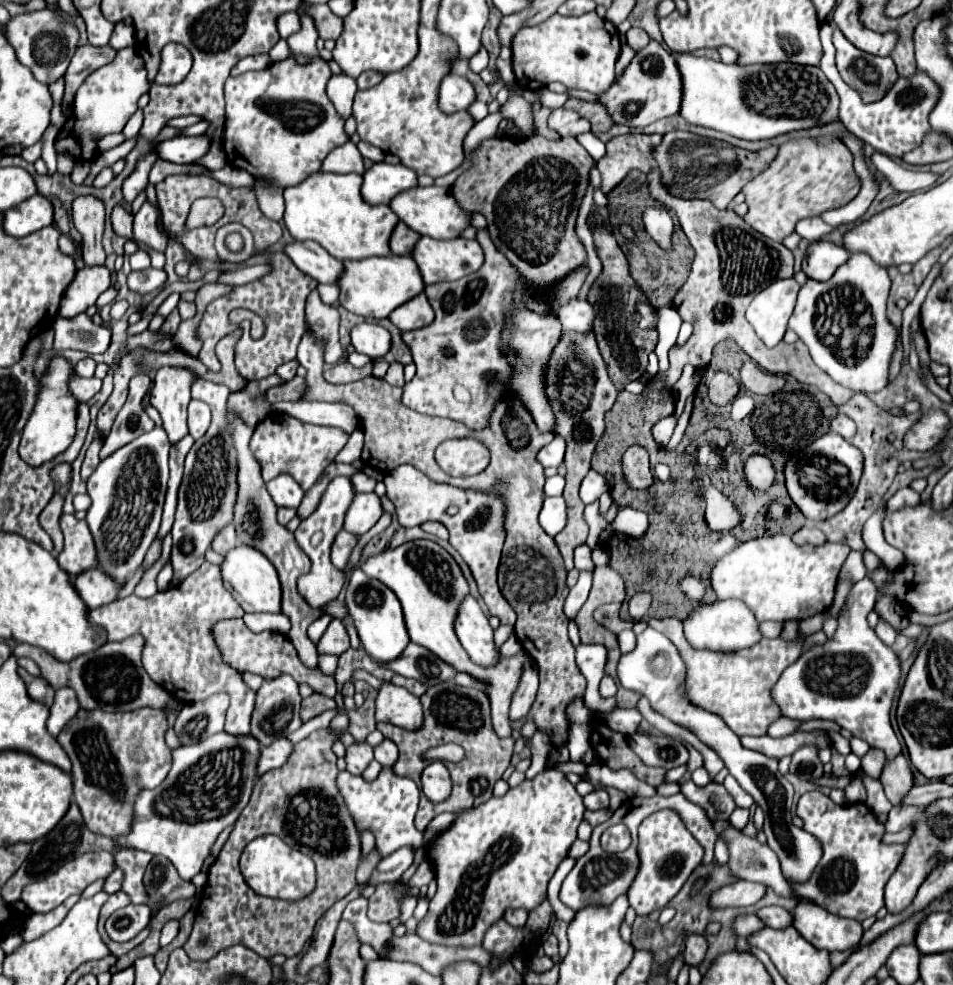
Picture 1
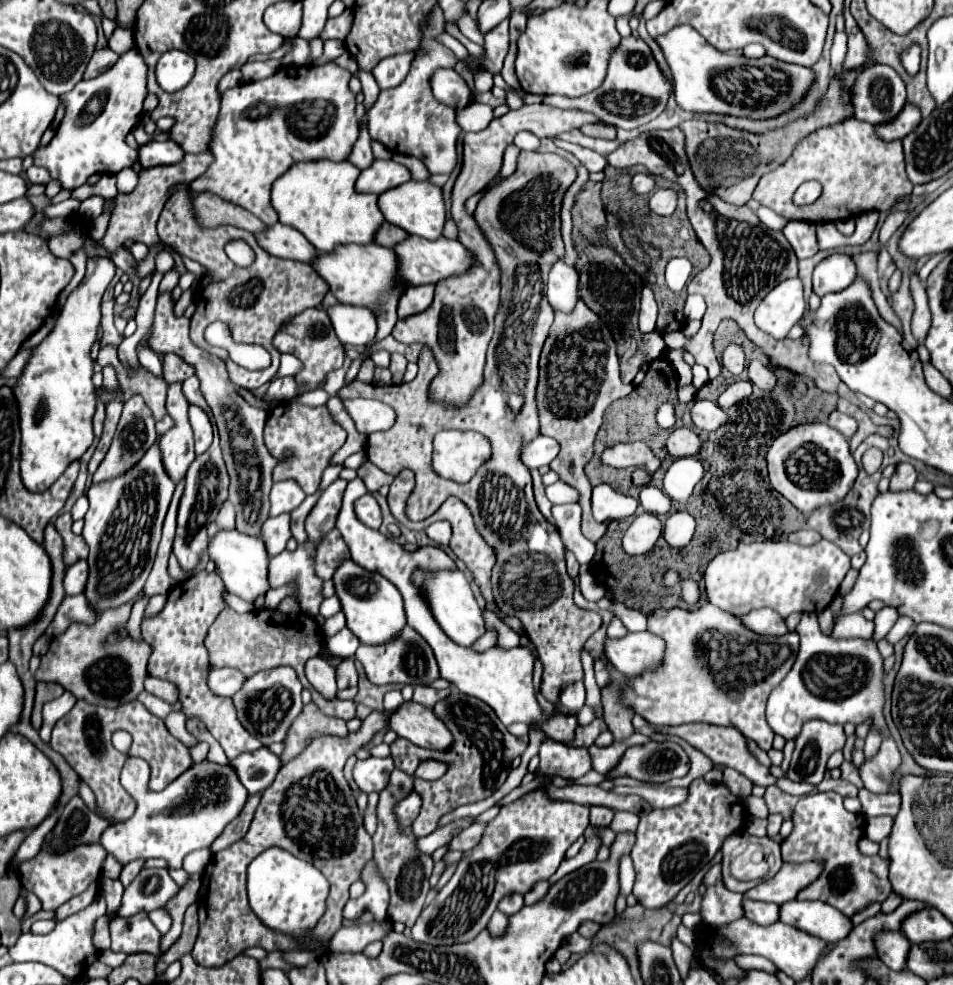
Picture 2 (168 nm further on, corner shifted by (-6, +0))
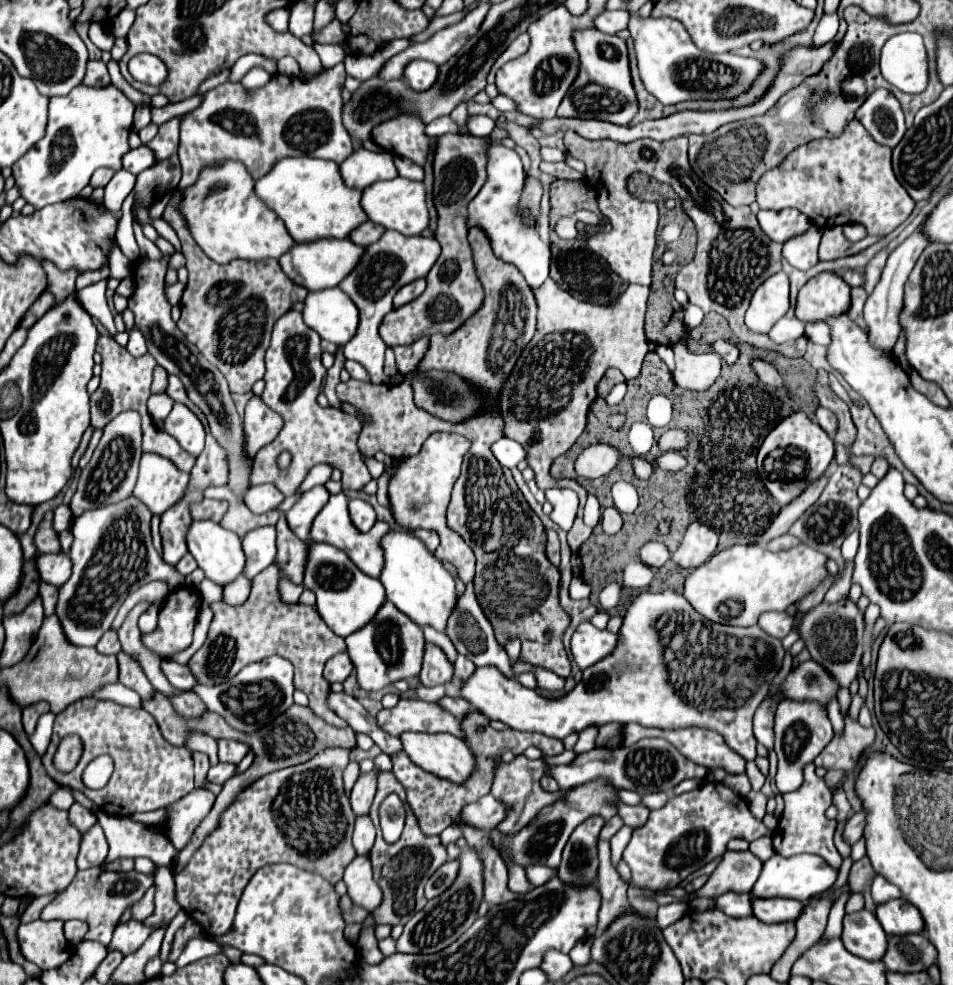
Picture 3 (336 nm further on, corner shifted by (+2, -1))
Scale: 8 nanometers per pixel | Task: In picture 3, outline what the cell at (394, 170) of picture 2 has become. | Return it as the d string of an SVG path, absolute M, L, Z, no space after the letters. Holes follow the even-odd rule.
M354 148L354 152L340 164L340 176L346 186L364 190L378 180L392 180L398 176L390 152L370 152Z

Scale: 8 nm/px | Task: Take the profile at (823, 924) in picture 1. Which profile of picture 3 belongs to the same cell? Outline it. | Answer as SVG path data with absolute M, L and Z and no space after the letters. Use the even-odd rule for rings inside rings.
M752 898L752 912L758 920L772 922L794 922L802 912L802 902L792 898Z

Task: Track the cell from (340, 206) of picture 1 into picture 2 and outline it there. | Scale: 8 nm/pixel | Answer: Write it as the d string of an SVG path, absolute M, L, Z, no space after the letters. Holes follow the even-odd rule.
M310 161L294 165L272 187L272 205L280 215L280 223L298 229L320 253L332 253L340 245L368 245L380 225L386 221L378 209L376 195L356 193L356 177L360 169L348 161Z

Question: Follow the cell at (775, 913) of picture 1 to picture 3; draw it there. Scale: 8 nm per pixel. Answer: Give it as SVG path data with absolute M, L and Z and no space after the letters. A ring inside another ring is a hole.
M720 894L720 898L714 898L716 908L732 918L744 918L752 916L752 904L750 894Z

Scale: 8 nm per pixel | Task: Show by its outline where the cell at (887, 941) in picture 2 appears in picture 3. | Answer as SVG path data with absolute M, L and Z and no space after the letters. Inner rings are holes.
M868 910L846 914L840 938L848 952L864 960L882 960L888 946L888 936Z

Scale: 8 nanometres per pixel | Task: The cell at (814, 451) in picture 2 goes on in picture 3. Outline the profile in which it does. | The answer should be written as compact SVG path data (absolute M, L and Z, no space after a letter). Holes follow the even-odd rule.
M792 412L788 418L780 420L764 438L764 444L758 450L758 472L780 506L792 502L800 496L806 486L820 478L834 458L834 440L804 412Z

